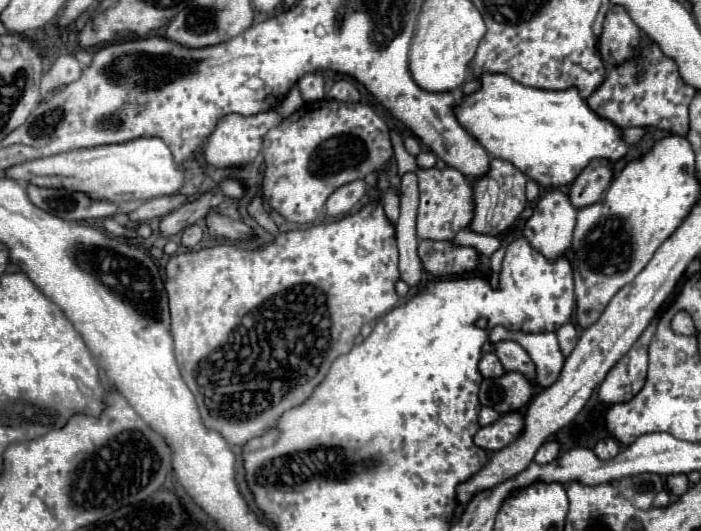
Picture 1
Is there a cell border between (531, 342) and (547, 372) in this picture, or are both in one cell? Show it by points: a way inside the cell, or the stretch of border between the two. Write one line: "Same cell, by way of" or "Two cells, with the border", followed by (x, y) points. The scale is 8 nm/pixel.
Same cell, by way of (546, 372)

